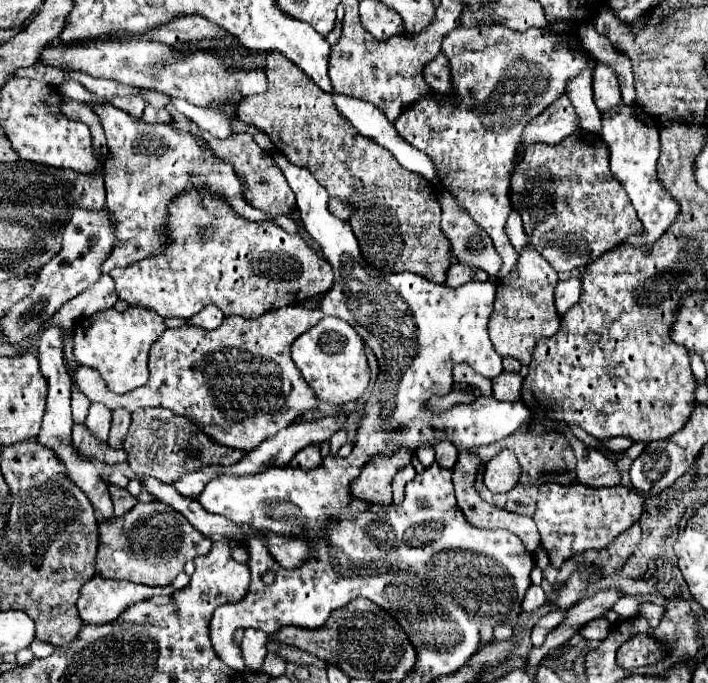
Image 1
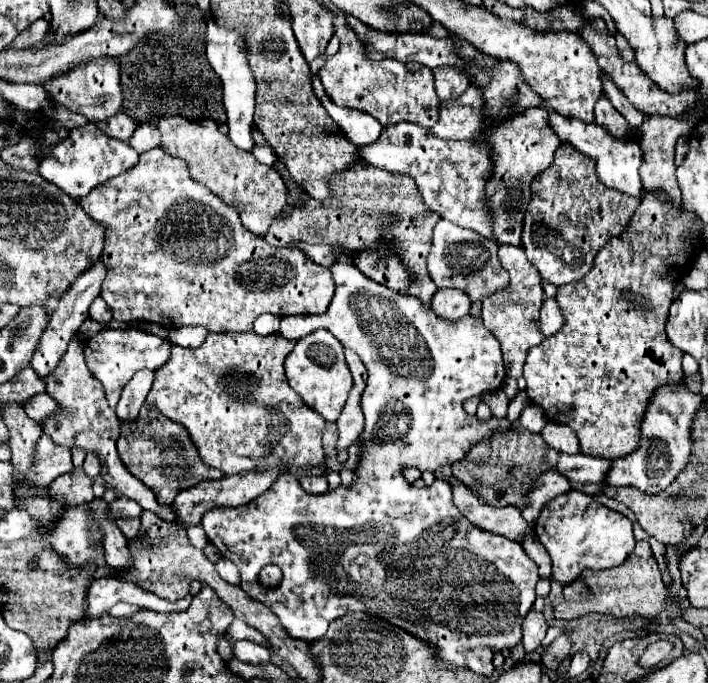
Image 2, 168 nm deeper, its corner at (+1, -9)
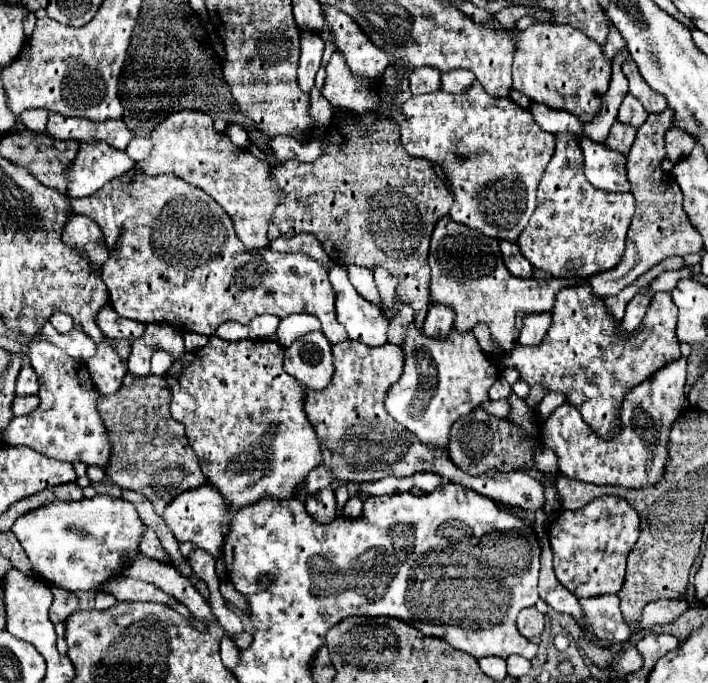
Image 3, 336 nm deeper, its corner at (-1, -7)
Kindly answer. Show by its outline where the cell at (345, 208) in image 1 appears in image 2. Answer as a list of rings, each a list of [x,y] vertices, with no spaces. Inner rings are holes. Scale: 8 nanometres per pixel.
[[[360,159],[354,171],[350,169],[342,175],[334,175],[330,179],[330,187],[334,191],[332,199],[316,201],[312,197],[306,197],[290,215],[276,219],[264,239],[276,247],[288,247],[298,241],[324,245],[340,243],[352,253],[366,247],[372,249],[374,243],[382,239],[392,241],[404,265],[418,275],[416,283],[412,283],[404,293],[420,297],[422,303],[430,303],[438,287],[430,281],[432,277],[426,269],[426,257],[430,251],[432,229],[438,223],[440,215],[428,211],[424,199],[420,199],[416,183],[412,183],[412,177],[382,171]]]

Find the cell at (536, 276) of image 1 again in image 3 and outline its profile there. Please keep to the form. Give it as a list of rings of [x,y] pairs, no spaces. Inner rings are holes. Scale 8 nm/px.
[[[500,241],[500,251],[502,251],[502,259],[504,259],[508,271],[514,277],[524,277],[524,279],[532,277],[532,265],[530,265],[528,259],[524,259],[524,255],[520,253],[516,243]]]

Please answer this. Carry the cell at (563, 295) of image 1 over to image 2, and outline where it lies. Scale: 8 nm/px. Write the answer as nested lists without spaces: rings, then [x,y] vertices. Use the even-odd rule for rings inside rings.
[[[546,299],[540,311],[540,329],[546,337],[554,335],[556,331],[560,331],[560,327],[564,325],[564,313],[560,311],[560,305],[556,303],[556,299]]]

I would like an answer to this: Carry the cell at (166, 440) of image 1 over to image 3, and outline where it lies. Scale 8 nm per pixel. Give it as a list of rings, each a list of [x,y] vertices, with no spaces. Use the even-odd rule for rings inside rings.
[[[128,373],[118,393],[98,397],[98,413],[112,443],[110,465],[104,469],[108,481],[148,497],[158,515],[176,495],[206,483],[198,457],[186,441],[184,425],[170,417],[170,389],[166,389],[164,377],[134,377]]]

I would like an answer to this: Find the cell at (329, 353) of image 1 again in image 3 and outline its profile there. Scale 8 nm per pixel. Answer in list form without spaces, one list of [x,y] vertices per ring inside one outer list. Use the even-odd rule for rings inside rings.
[[[322,331],[304,333],[298,341],[286,347],[284,369],[298,383],[310,389],[324,389],[332,381],[332,345]]]

